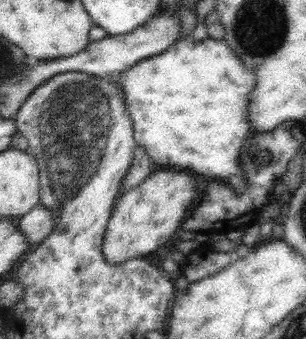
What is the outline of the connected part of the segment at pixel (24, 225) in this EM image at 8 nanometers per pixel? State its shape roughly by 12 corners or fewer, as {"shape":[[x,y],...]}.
{"shape":[[38,203],[17,220],[30,246],[53,234],[52,209]]}

